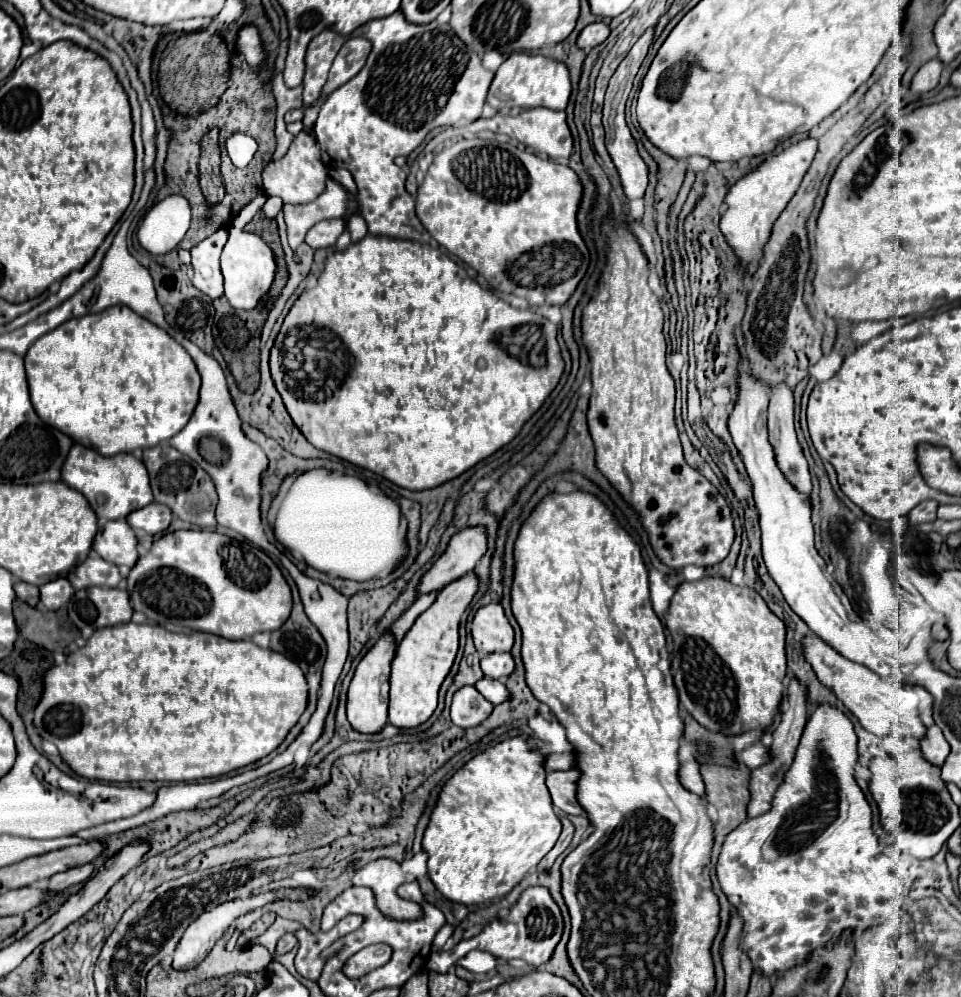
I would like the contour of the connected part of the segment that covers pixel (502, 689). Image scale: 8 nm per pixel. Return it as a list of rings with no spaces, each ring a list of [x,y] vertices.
[[[482,677],[474,687],[476,687],[492,705],[498,705],[498,703],[502,703],[502,701],[508,699],[508,691],[506,691],[506,685],[504,685],[502,681]]]

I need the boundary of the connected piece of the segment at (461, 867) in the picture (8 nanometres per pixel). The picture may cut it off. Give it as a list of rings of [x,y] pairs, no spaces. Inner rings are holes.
[[[518,735],[518,737],[512,737],[512,739],[506,739],[486,751],[480,751],[476,757],[472,757],[468,763],[464,763],[462,769],[458,769],[442,787],[440,795],[438,795],[438,801],[436,801],[436,807],[432,809],[430,813],[430,821],[428,821],[428,827],[424,831],[424,839],[422,839],[422,849],[428,853],[428,875],[432,879],[432,883],[436,885],[436,889],[450,901],[454,903],[462,903],[462,905],[482,905],[494,897],[504,897],[512,891],[512,887],[516,883],[522,881],[522,877],[528,873],[530,867],[536,867],[540,863],[540,859],[554,847],[558,835],[560,835],[560,819],[558,815],[554,813],[554,807],[552,807],[552,801],[550,801],[550,793],[548,793],[548,787],[546,787],[546,769],[544,769],[544,759],[546,755],[542,755],[536,747],[528,745],[528,739]]]

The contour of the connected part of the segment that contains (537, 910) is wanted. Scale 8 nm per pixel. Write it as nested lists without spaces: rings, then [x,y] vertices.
[[[528,887],[522,897],[518,899],[518,903],[510,909],[508,917],[498,917],[492,923],[484,925],[484,929],[470,937],[470,939],[462,939],[454,949],[450,951],[436,951],[430,953],[428,957],[428,969],[438,971],[438,973],[446,973],[448,967],[452,967],[460,957],[464,957],[466,953],[470,953],[472,949],[480,949],[480,951],[488,951],[498,959],[524,959],[528,961],[532,967],[540,967],[544,963],[550,961],[558,941],[562,939],[562,931],[564,931],[564,921],[562,921],[562,913],[560,907],[556,905],[556,901],[552,899],[550,891],[546,887]]]

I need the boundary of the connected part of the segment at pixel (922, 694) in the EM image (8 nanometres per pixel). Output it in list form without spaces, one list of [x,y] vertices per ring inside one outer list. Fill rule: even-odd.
[[[914,687],[918,699],[920,699],[920,705],[918,705],[918,715],[924,723],[924,727],[930,727],[934,721],[932,721],[932,711],[930,711],[930,695],[926,695],[926,691],[922,691],[920,687]]]

